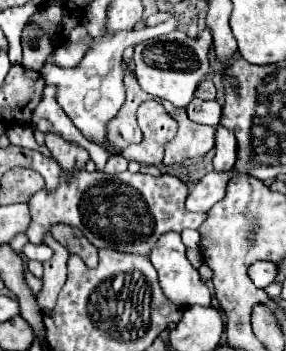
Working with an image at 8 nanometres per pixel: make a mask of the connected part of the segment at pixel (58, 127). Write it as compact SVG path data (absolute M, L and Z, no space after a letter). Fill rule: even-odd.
M55 85L45 87L43 101L37 107L37 113L33 113L33 125L45 135L55 133L69 143L73 141L79 147L83 145L83 149L87 149L91 145L83 137L83 133L73 125L73 121L67 117L67 113L61 109L61 105L57 103L57 87Z

